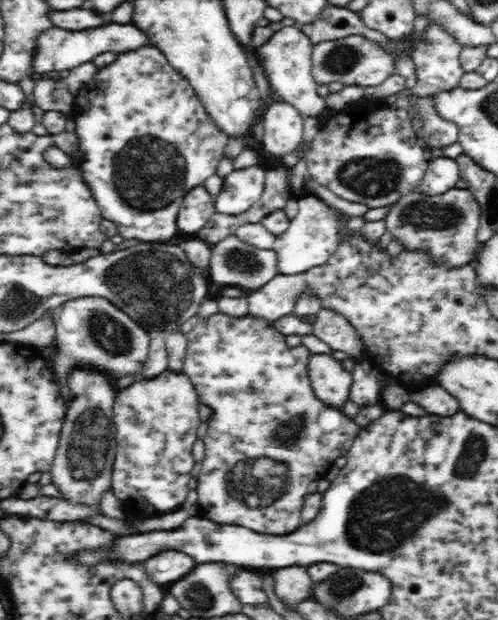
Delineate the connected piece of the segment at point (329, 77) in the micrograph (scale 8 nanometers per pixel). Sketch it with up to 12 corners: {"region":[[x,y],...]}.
{"region":[[361,35],[313,44],[318,85],[372,87],[396,54]]}

